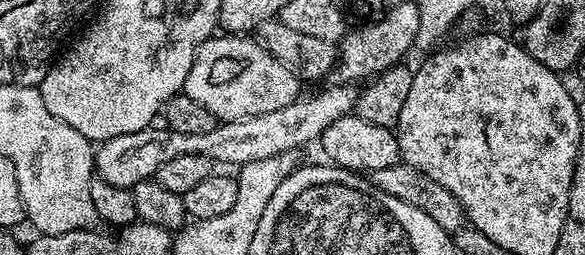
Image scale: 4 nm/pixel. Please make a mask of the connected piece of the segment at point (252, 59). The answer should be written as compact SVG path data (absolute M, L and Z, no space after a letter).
M213 35L197 47L182 91L222 122L284 109L301 96L300 85L301 78L274 59L259 41L244 35Z

